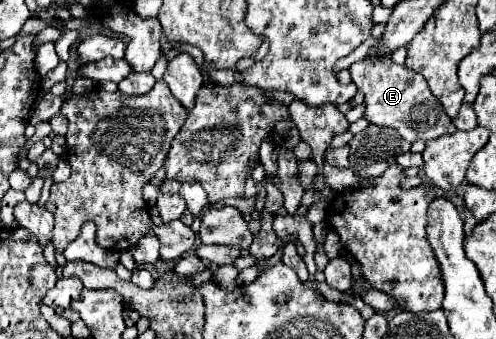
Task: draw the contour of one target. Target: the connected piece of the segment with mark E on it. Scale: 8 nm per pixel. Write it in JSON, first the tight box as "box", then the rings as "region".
{"box":[351,57,457,141],"region":[[[391,57],[379,59],[371,63],[369,59],[361,59],[351,65],[351,77],[359,91],[365,93],[365,117],[373,125],[381,127],[393,127],[405,137],[407,141],[429,141],[437,139],[441,135],[457,131],[453,121],[447,117],[447,113],[441,109],[441,103],[433,97],[429,91],[429,85],[419,73],[413,73],[411,69],[405,69],[403,65],[391,63]]]}

